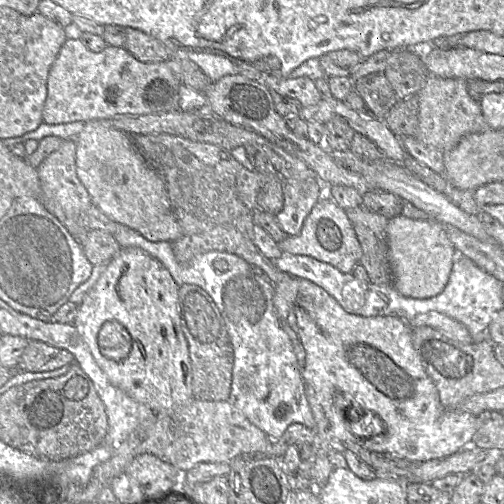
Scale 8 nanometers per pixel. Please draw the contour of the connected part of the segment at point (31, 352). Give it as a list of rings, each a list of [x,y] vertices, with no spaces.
[[[30,340],[19,358],[17,370],[48,372],[72,363],[74,357],[69,351],[50,346],[42,341]]]

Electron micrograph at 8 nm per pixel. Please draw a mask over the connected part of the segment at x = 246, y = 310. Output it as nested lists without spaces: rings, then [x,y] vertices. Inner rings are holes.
[[[119,224],[113,236],[122,248],[140,248],[160,261],[179,286],[199,286],[214,300],[225,321],[234,350],[230,404],[262,430],[269,440],[278,440],[293,423],[315,429],[316,422],[305,395],[291,340],[274,308],[275,284],[265,274],[256,275],[245,260],[221,251],[197,255],[188,264],[182,265],[174,256],[171,242],[149,241],[125,225]]]

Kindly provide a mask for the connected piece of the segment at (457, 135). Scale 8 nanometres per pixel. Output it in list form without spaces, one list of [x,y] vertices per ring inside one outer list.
[[[430,75],[417,96],[419,112],[415,138],[426,146],[445,153],[455,148],[464,136],[491,129],[483,117],[479,102],[468,94],[465,79]]]

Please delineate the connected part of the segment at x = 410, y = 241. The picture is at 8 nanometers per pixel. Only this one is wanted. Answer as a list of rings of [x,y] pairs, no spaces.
[[[399,215],[389,219],[386,232],[392,286],[401,295],[416,299],[442,293],[449,281],[456,252],[444,226],[433,219],[413,220]]]

